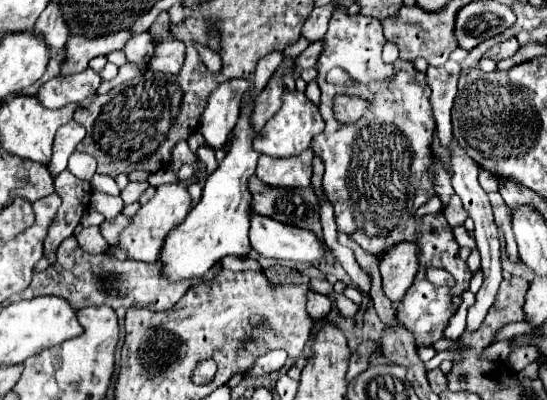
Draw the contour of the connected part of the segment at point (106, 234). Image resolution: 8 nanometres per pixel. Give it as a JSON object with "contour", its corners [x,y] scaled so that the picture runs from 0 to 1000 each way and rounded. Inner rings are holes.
{"contour":[[[216,538],[216,543],[208,543],[205,553],[190,553],[190,558],[183,563],[183,583],[186,583],[186,593],[197,603],[197,613],[208,613],[208,608],[216,603],[216,588],[219,588],[223,568],[234,563],[234,553],[238,553],[234,543]]]}

